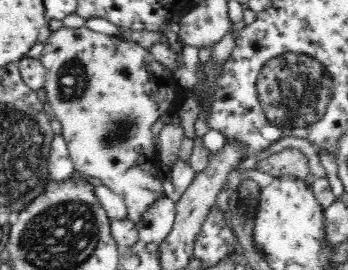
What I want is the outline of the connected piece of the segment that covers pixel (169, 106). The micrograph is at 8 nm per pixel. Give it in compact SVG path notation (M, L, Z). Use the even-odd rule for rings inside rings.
M84 26L79 28L61 27L60 29L51 32L39 60L46 68L45 86L43 86L43 89L45 90L47 101L50 103L58 122L61 123L61 134L65 141L67 141L69 155L71 155L71 159L73 159L77 173L86 178L100 179L106 188L109 188L117 195L123 196L128 211L127 218L133 222L141 220L143 210L145 210L147 206L151 206L153 200L156 200L162 193L164 193L162 185L159 183L157 177L159 166L163 162L159 158L159 152L155 147L153 134L151 133L151 126L157 122L158 117L165 118L167 114L173 114L176 106L178 106L179 102L183 99L183 89L175 84L172 74L161 63L155 60L151 51L141 47L139 41L128 40L126 36L121 35L109 36L108 34L90 30Z

